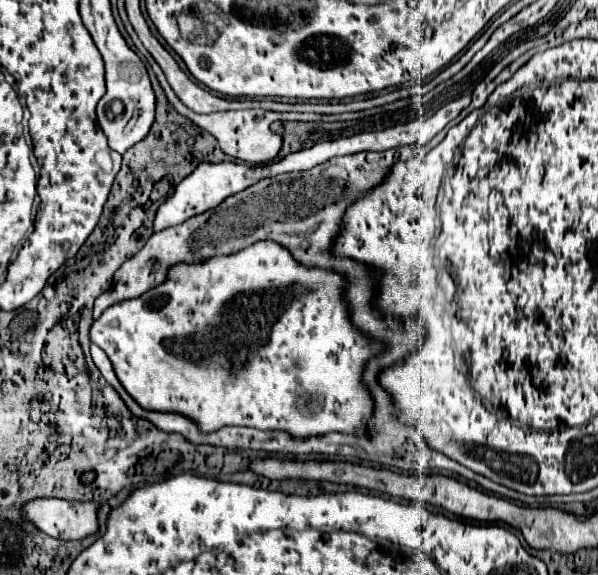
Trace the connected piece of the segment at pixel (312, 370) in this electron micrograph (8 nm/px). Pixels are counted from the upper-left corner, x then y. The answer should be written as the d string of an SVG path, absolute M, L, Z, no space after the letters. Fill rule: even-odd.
M274 241L254 243L252 247L242 249L240 253L232 253L228 257L212 257L202 265L178 265L172 267L168 279L150 289L146 295L138 299L128 299L124 303L116 303L104 311L90 329L90 341L96 343L106 355L112 359L116 375L122 379L124 389L144 407L152 411L174 411L194 419L202 431L216 431L224 425L246 425L256 429L286 429L292 435L308 437L308 435L324 435L330 431L356 433L364 427L364 421L372 415L372 401L360 383L360 375L368 357L372 357L380 345L372 339L364 337L356 331L348 319L348 305L344 299L346 281L324 269L308 269L302 267L292 255Z

